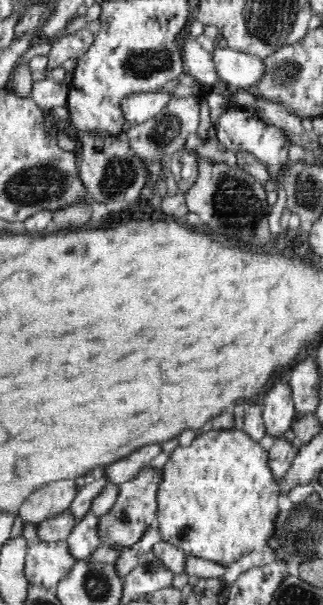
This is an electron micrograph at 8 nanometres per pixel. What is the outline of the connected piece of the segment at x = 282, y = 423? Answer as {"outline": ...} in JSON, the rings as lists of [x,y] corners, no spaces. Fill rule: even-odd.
{"outline":[[[280,378],[268,390],[263,404],[264,434],[274,438],[284,437],[295,420],[295,407],[291,398],[290,386],[287,378]]]}

